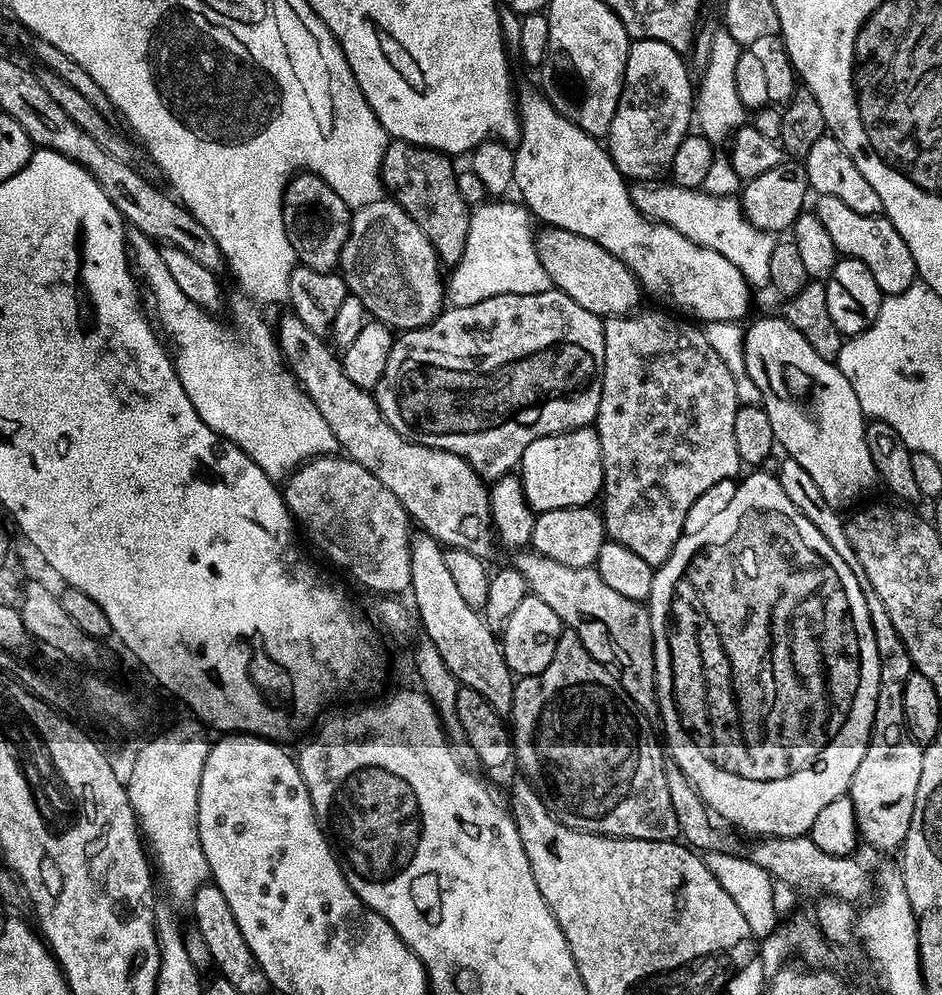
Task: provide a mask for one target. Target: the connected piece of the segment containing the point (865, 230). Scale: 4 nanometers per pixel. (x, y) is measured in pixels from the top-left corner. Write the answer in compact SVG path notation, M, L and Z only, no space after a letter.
M820 196L817 201L814 211L818 218L822 218L822 226L826 226L826 234L830 234L837 253L844 258L862 261L870 270L870 274L874 274L874 282L878 282L881 293L889 296L902 294L917 283L914 254L910 254L910 246L906 246L902 234L898 234L898 230L887 216L858 214L856 208L842 202L842 198L833 196Z

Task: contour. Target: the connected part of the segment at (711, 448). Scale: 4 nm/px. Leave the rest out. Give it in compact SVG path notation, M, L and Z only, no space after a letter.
M636 310L623 316L609 316L604 320L604 377L602 378L602 398L594 421L594 429L601 440L601 458L604 467L602 515L607 539L626 546L626 550L634 550L634 554L639 554L644 561L650 562L653 566L659 566L668 561L678 538L685 534L684 523L687 522L688 511L695 506L696 499L706 495L711 488L718 487L723 480L735 481L741 475L742 463L734 442L734 416L738 401L734 374L730 374L730 366L726 366L726 362L718 358L714 346L710 346L703 327L697 326L691 319L681 318L676 314L667 316L664 312L640 311Z

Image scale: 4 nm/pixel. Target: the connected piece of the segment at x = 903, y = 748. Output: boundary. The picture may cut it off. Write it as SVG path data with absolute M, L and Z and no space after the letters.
M784 458L778 471L778 479L782 490L786 490L786 498L798 506L834 550L850 566L850 574L858 581L858 590L862 590L862 598L866 598L866 610L870 614L870 626L874 630L874 642L880 655L878 670L878 698L874 706L872 733L868 739L866 750L860 753L858 766L852 769L852 781L846 795L852 799L856 830L861 841L864 840L872 848L880 852L892 852L903 845L906 834L910 830L910 818L914 814L914 798L918 798L918 778L922 778L922 758L924 748L917 744L915 738L908 733L906 726L906 710L902 706L902 694L906 692L906 678L914 671L912 659L898 634L894 630L894 622L890 622L890 614L886 614L886 605L874 591L874 585L862 562L858 562L858 554L850 547L846 538L845 517L818 490L818 485L798 462Z

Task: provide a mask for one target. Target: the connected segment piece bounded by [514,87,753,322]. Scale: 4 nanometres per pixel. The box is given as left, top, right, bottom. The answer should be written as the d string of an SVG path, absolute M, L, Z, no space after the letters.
M535 87L528 88L524 93L518 96L518 111L520 113L520 138L515 145L516 161L514 162L514 188L520 191L519 199L526 205L529 213L533 217L544 220L545 225L555 226L562 230L570 230L581 236L582 238L590 238L596 240L598 246L602 246L610 254L614 254L624 264L627 264L631 272L636 273L636 279L640 282L640 287L645 293L648 292L652 296L657 296L660 300L665 300L668 304L673 304L677 313L683 314L685 317L691 318L696 322L740 322L743 316L748 312L748 303L751 302L753 293L750 291L750 285L747 278L735 268L726 258L722 258L722 254L718 254L709 248L698 246L694 242L690 242L690 238L686 238L682 234L678 234L678 230L674 230L665 224L658 224L654 220L647 220L638 209L634 206L634 202L628 193L628 184L626 177L620 173L614 166L611 156L608 155L608 149L597 137L586 134L578 126L574 126L574 122L570 122L570 118L566 118L562 114L558 114L558 110L554 110L554 106L544 96L543 91L537 90Z

